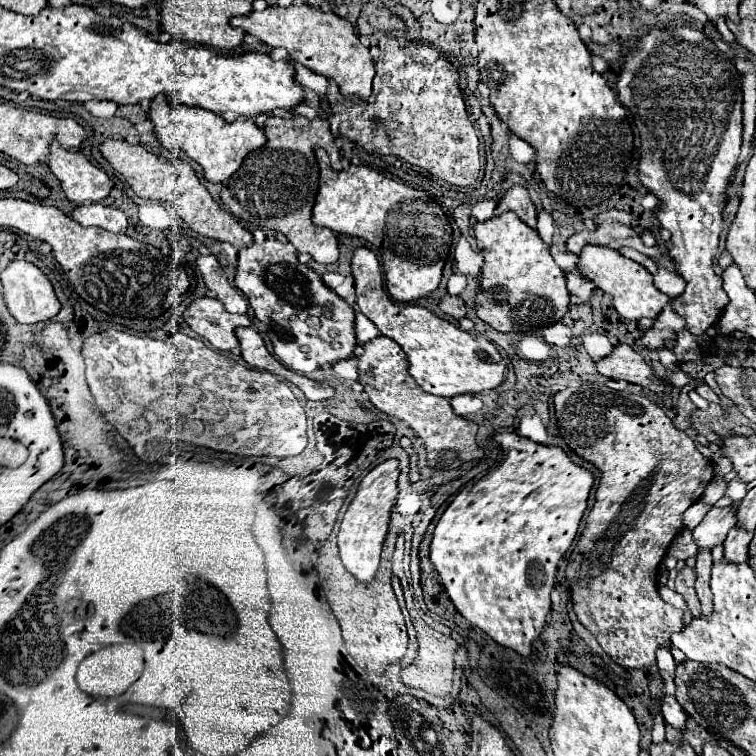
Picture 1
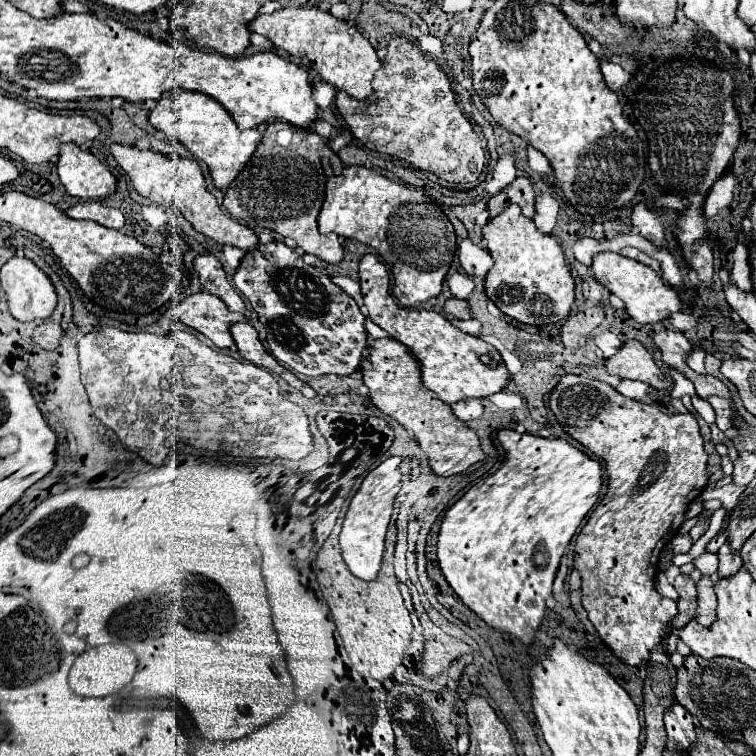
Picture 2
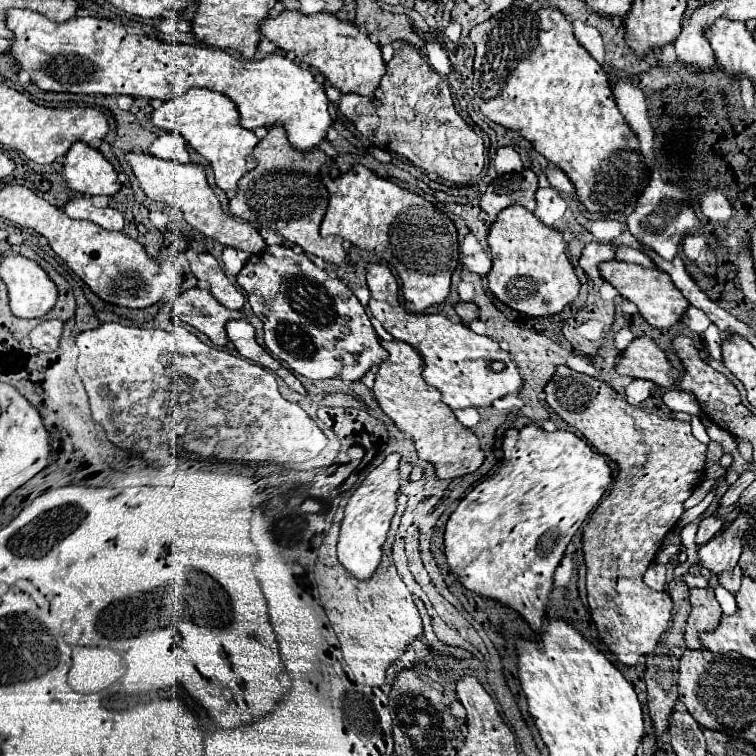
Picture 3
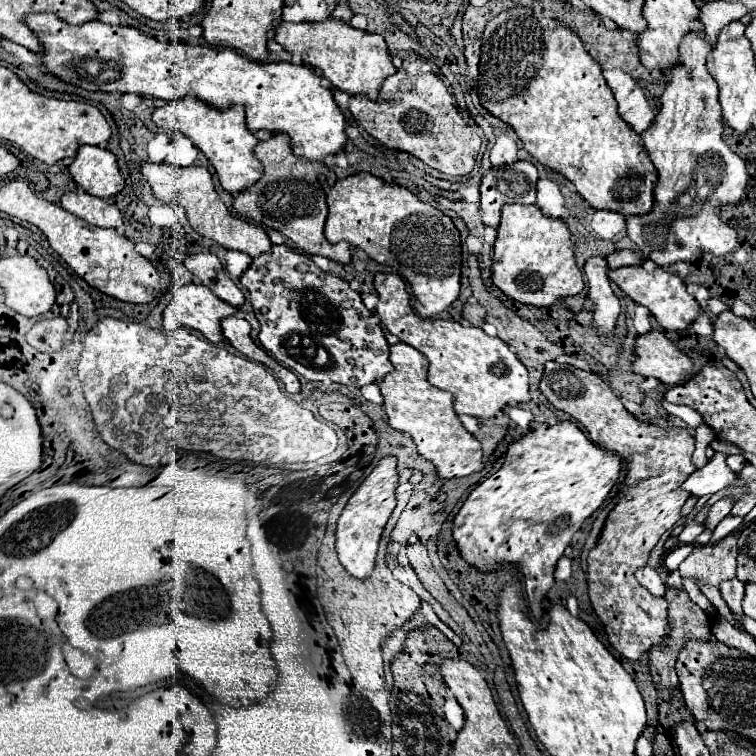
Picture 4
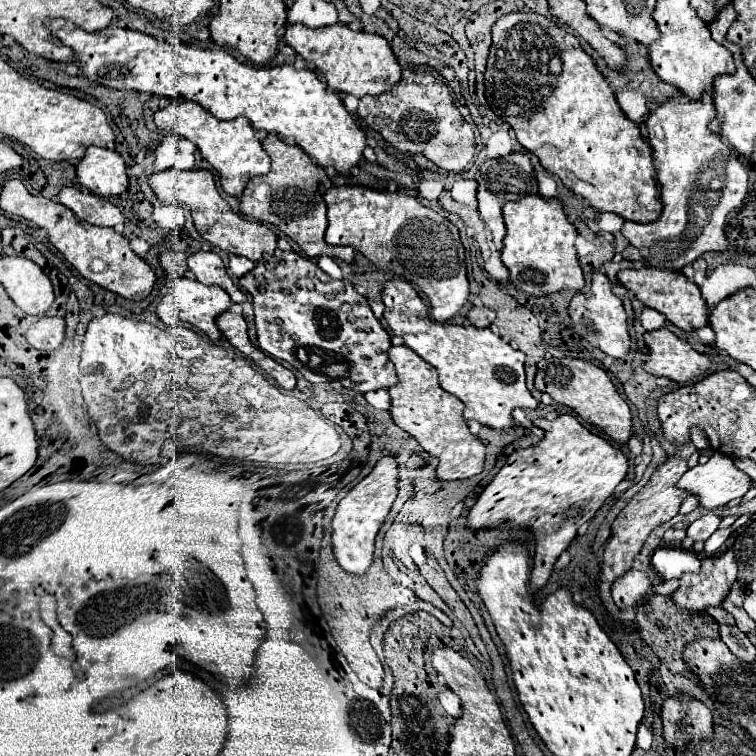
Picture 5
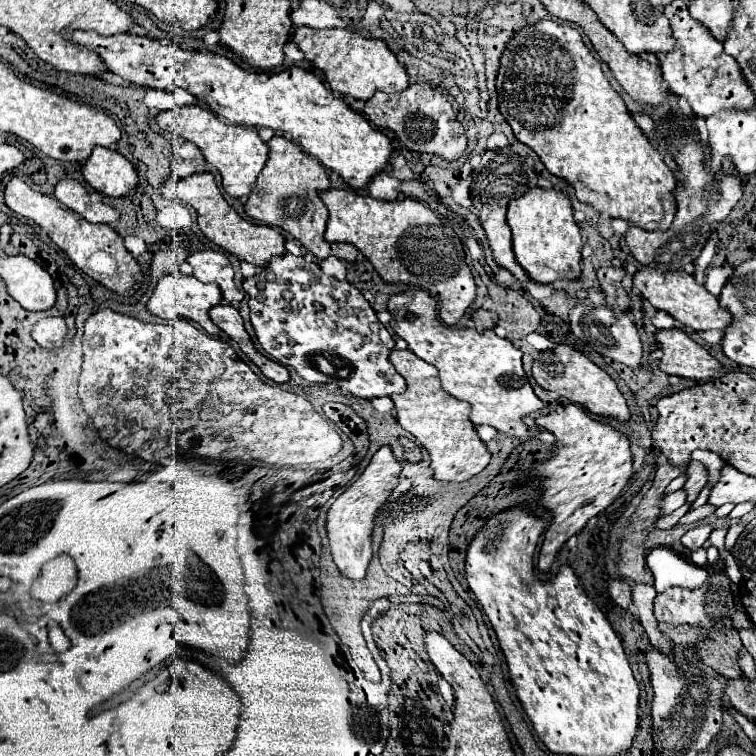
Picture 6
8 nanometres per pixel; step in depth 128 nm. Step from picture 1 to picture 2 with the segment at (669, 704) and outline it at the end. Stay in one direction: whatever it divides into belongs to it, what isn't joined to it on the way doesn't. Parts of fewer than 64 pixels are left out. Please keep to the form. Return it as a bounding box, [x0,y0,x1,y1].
[664,704,696,754]

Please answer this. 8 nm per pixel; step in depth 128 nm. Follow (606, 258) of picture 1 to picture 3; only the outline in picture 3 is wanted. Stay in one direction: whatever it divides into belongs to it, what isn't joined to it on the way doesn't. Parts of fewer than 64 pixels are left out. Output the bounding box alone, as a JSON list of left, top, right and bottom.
[600,260,690,328]

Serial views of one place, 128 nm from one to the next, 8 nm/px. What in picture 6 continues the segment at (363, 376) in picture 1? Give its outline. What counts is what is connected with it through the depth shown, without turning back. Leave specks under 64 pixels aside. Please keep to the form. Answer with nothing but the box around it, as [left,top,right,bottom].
[390,350,490,482]

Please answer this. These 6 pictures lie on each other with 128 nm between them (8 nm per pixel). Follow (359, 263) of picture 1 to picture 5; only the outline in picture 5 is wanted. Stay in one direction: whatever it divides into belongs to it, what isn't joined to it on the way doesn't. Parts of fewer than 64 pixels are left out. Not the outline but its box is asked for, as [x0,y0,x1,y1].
[382,278,538,432]

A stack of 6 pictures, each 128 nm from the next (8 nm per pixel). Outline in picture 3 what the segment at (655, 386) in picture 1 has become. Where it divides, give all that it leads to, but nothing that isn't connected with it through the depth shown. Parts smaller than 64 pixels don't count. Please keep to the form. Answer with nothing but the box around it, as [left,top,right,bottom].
[616,336,680,388]

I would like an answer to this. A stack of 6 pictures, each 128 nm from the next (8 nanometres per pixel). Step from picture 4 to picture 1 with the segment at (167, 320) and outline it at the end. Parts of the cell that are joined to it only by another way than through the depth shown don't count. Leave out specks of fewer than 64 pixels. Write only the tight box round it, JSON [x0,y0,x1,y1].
[184,298,250,350]

